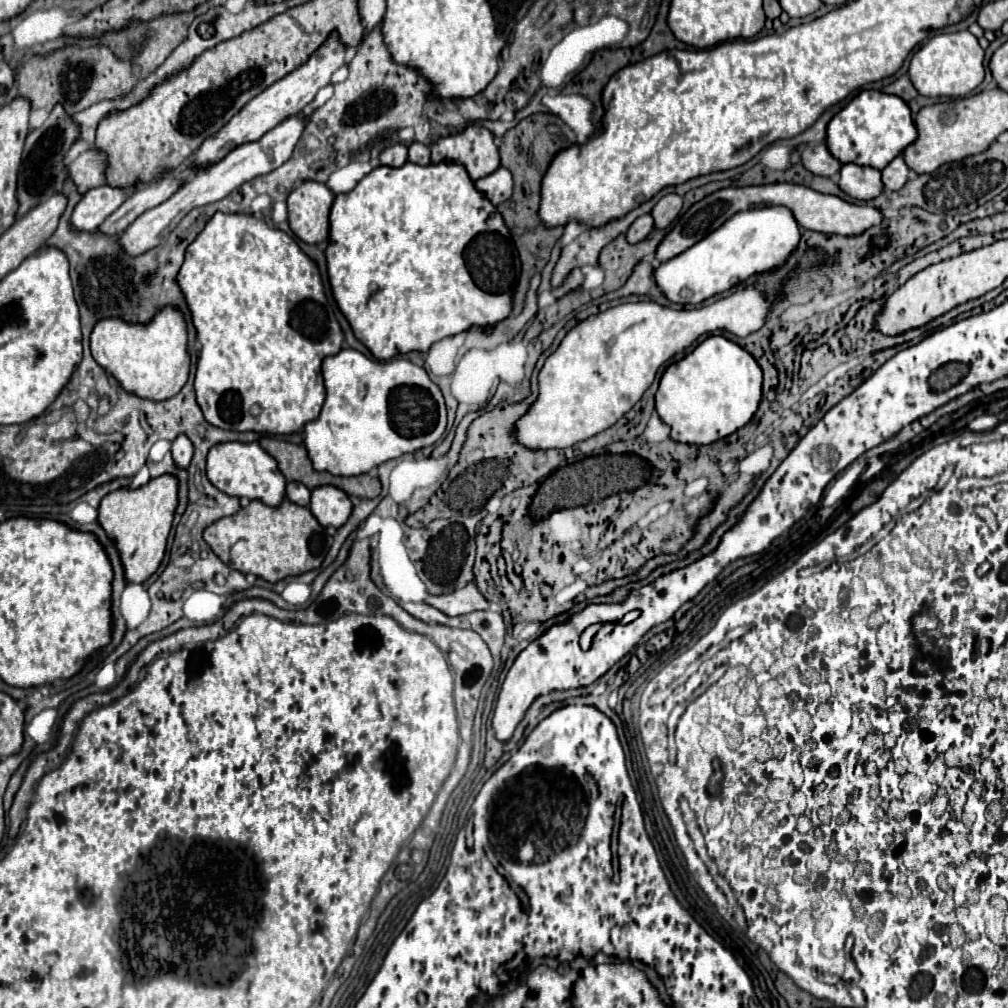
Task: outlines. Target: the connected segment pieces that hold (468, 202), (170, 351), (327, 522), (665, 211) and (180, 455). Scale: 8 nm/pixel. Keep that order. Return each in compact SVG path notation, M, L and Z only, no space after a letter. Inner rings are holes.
M406 162L400 168L390 168L390 166L378 166L370 174L366 174L354 190L346 194L336 194L334 204L330 208L330 234L328 234L328 248L326 248L326 262L328 262L328 278L332 286L332 296L340 308L340 312L346 316L350 322L350 328L354 336L378 358L378 360L390 360L398 354L406 352L428 352L434 342L440 342L442 338L456 336L462 330L468 330L472 324L478 324L480 328L496 324L510 316L512 310L512 290L518 282L520 276L520 260L518 252L512 244L510 232L498 214L498 210L482 196L476 188L474 182L470 180L466 168L462 164L428 164L420 166L414 162Z
M164 308L150 324L122 324L118 318L100 320L90 336L94 360L112 374L118 384L144 400L168 400L180 392L188 380L190 356L186 324L178 310Z
M318 486L310 492L310 510L324 528L340 528L352 512L352 502L340 488Z
M666 194L666 196L662 196L658 200L658 204L654 206L654 210L652 210L656 228L666 228L678 216L680 208L682 208L682 202L680 202L678 194Z
M184 434L178 436L178 438L172 442L172 460L174 460L174 466L188 470L190 460L192 460L192 454L194 454L194 448L192 448L190 440L188 440Z

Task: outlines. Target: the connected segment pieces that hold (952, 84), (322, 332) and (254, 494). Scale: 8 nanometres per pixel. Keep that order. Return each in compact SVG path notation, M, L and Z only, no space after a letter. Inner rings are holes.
M968 30L936 34L928 38L910 58L908 78L922 96L962 98L968 96L984 80L982 62L984 62L984 50L980 48L976 36L972 36Z
M216 212L204 226L204 230L194 238L194 242L190 242L190 246L186 248L184 254L184 264L178 270L176 282L182 290L184 302L190 310L190 318L192 324L196 328L196 338L200 342L200 358L198 358L198 368L196 368L196 378L194 378L194 390L198 396L198 404L204 412L204 418L216 426L216 428L224 428L224 430L238 430L238 432L246 432L246 430L254 430L254 432L262 432L262 434L292 434L304 428L306 422L314 420L324 404L324 384L322 384L322 360L326 356L332 356L334 352L342 350L342 342L344 342L344 334L336 322L334 312L328 308L328 300L324 294L324 286L320 280L320 272L318 266L300 250L300 246L294 242L294 238L290 238L286 232L272 228L266 224L264 218L256 218L252 214L224 214L224 212ZM250 406L262 406L262 414L260 416L252 416L248 410Z
M224 442L212 446L206 458L206 476L224 494L236 498L246 496L250 500L258 498L270 506L278 506L286 494L286 478L282 476L282 472L278 472L274 458L266 450L262 450L258 442Z

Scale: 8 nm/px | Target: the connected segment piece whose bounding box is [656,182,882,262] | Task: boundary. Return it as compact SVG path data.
M778 182L778 184L744 186L744 188L722 188L722 190L716 190L716 192L708 194L700 202L692 204L674 222L672 230L664 236L664 240L656 248L656 260L658 262L666 262L666 260L682 254L686 248L694 246L698 240L706 238L710 232L720 228L734 212L742 212L742 210L748 210L748 208L754 208L754 206L786 206L794 214L798 226L802 226L806 230L826 232L826 234L854 236L854 234L862 234L864 230L868 230L868 228L872 228L872 226L882 222L880 210L876 210L872 206L850 204L850 202L844 202L842 198L838 198L838 196L820 194L820 192L816 192L812 188L806 188L806 186L800 186L800 184Z

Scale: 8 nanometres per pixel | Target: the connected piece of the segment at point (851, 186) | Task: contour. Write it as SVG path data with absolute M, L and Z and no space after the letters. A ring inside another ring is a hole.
M842 164L838 186L854 200L872 200L882 192L882 174L870 166Z

